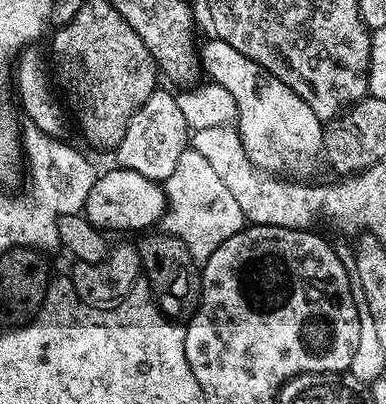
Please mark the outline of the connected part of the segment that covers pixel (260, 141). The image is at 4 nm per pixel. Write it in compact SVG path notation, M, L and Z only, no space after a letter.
M212 37L204 46L201 46L201 68L212 77L210 78L215 84L218 84L226 89L226 93L230 93L230 97L234 97L236 102L236 115L238 122L238 130L240 140L246 149L246 153L250 157L250 161L258 169L263 168L264 150L268 147L268 138L277 139L282 146L288 151L297 151L300 155L310 155L316 153L321 148L323 141L325 124L320 123L320 119L316 116L317 108L311 102L307 103L294 88L288 83L283 83L278 76L272 74L269 68L261 66L254 60L247 58L244 54L238 53L236 49L228 46L220 39Z

